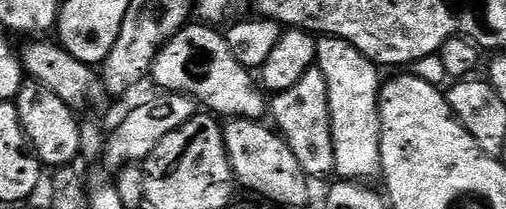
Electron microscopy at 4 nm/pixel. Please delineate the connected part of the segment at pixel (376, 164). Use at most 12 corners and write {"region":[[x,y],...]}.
{"region":[[321,37],[336,164],[345,181],[381,175],[379,67]]}

